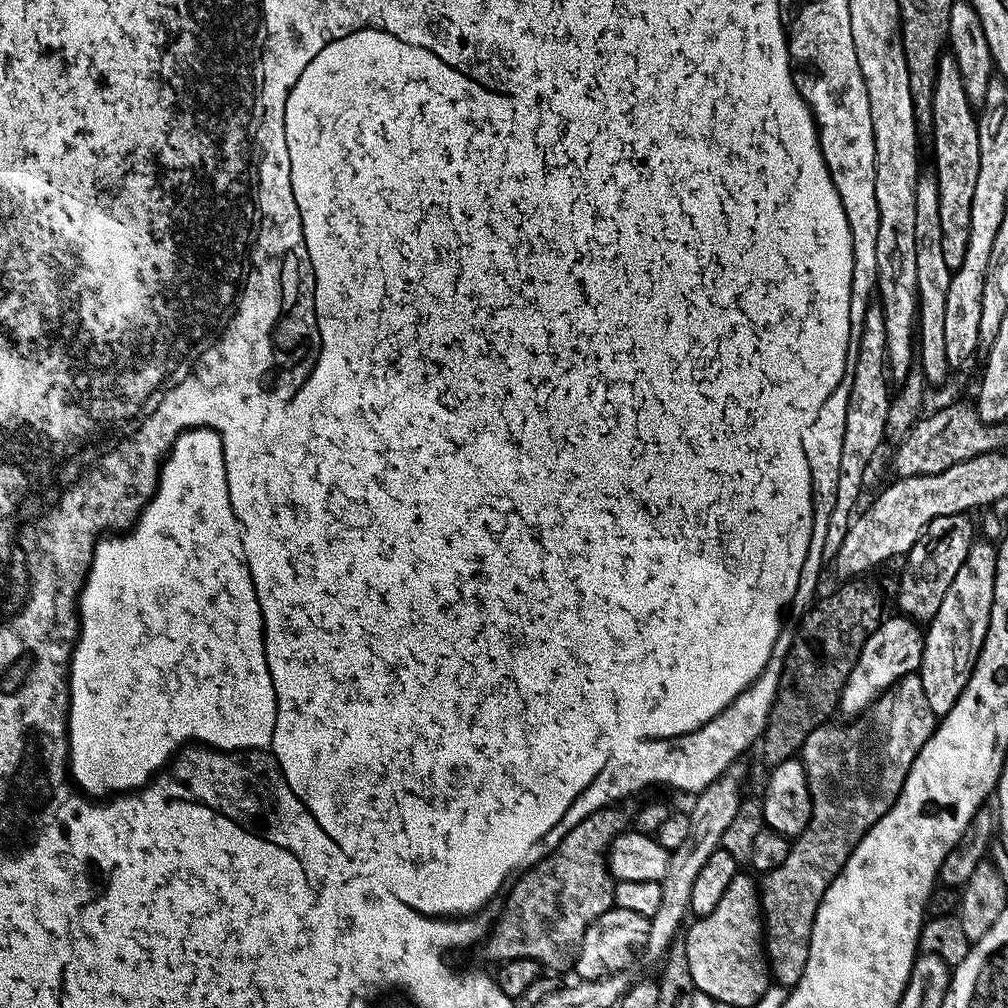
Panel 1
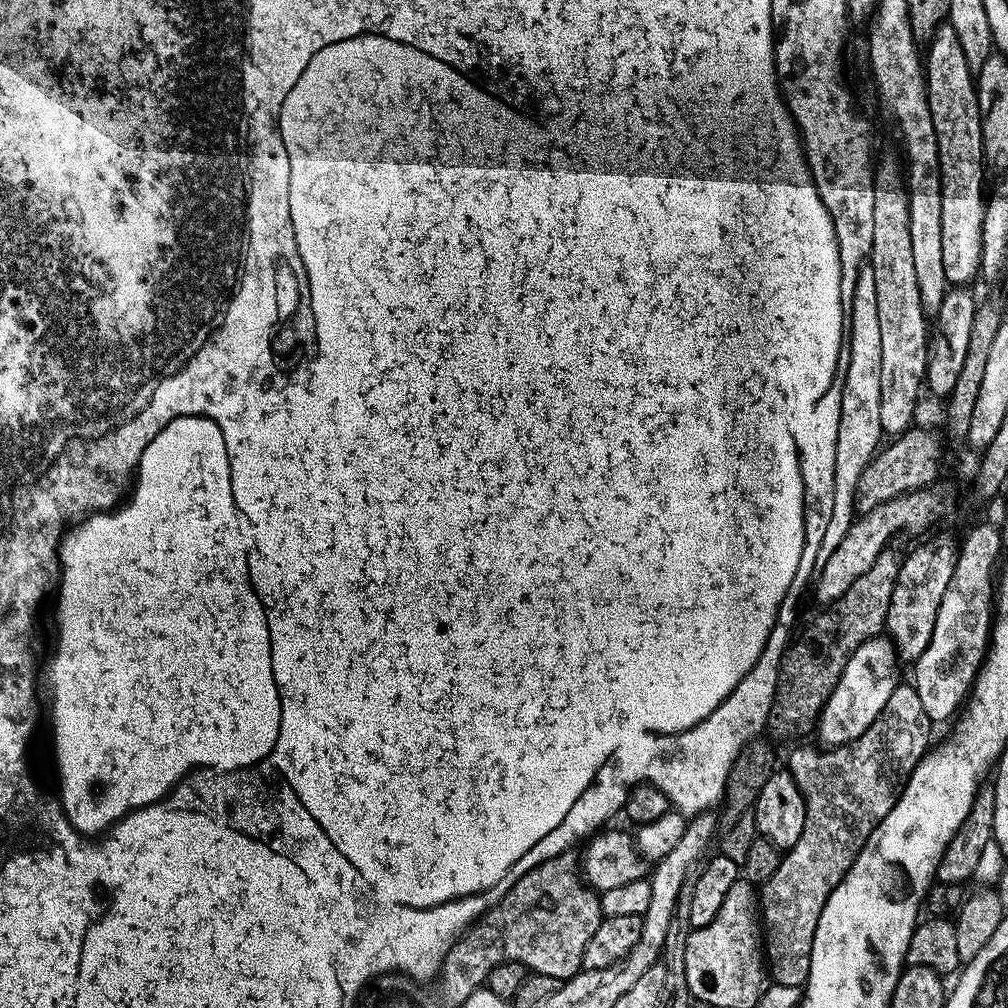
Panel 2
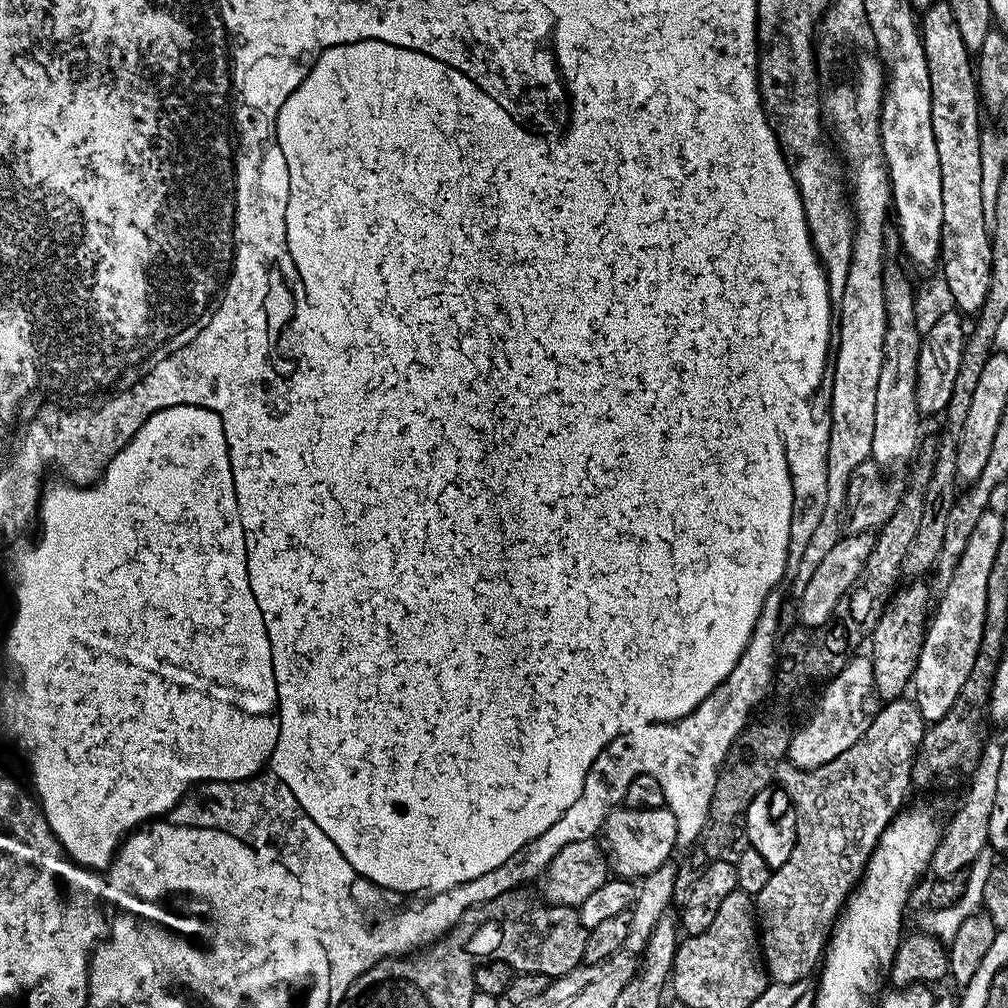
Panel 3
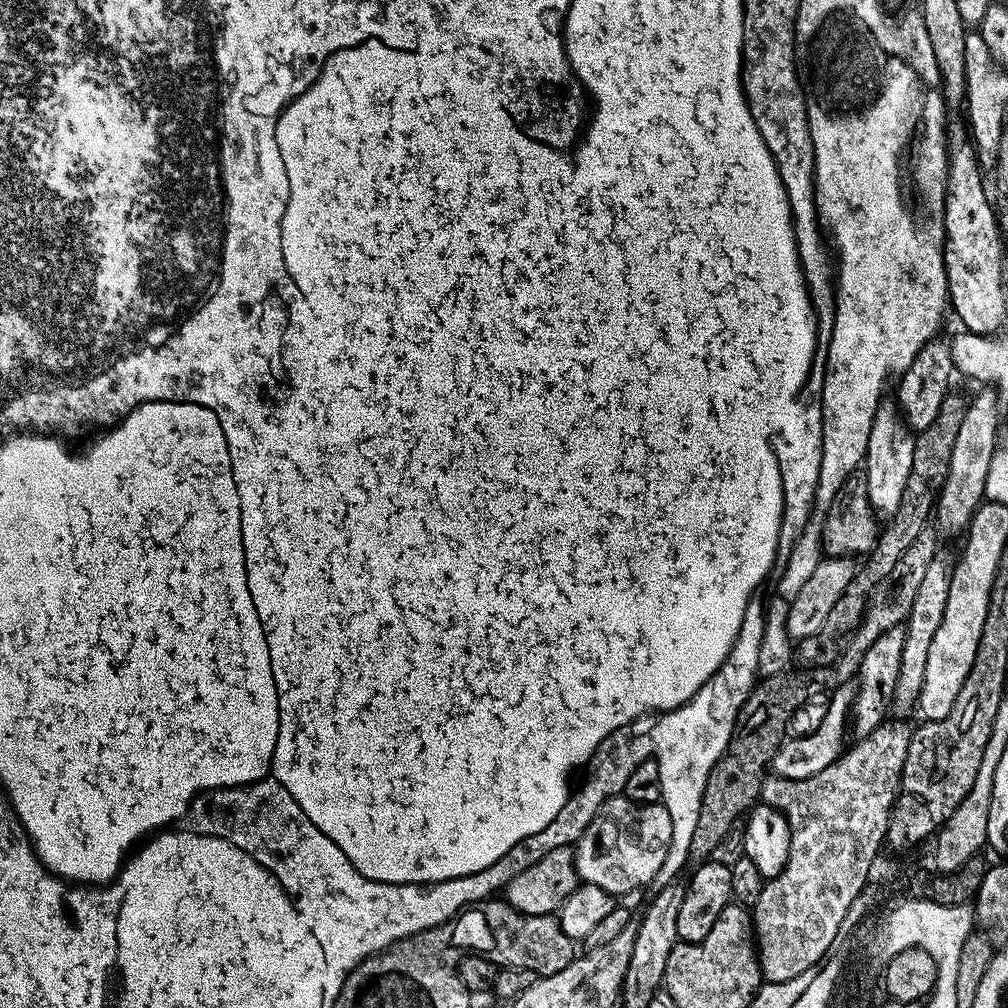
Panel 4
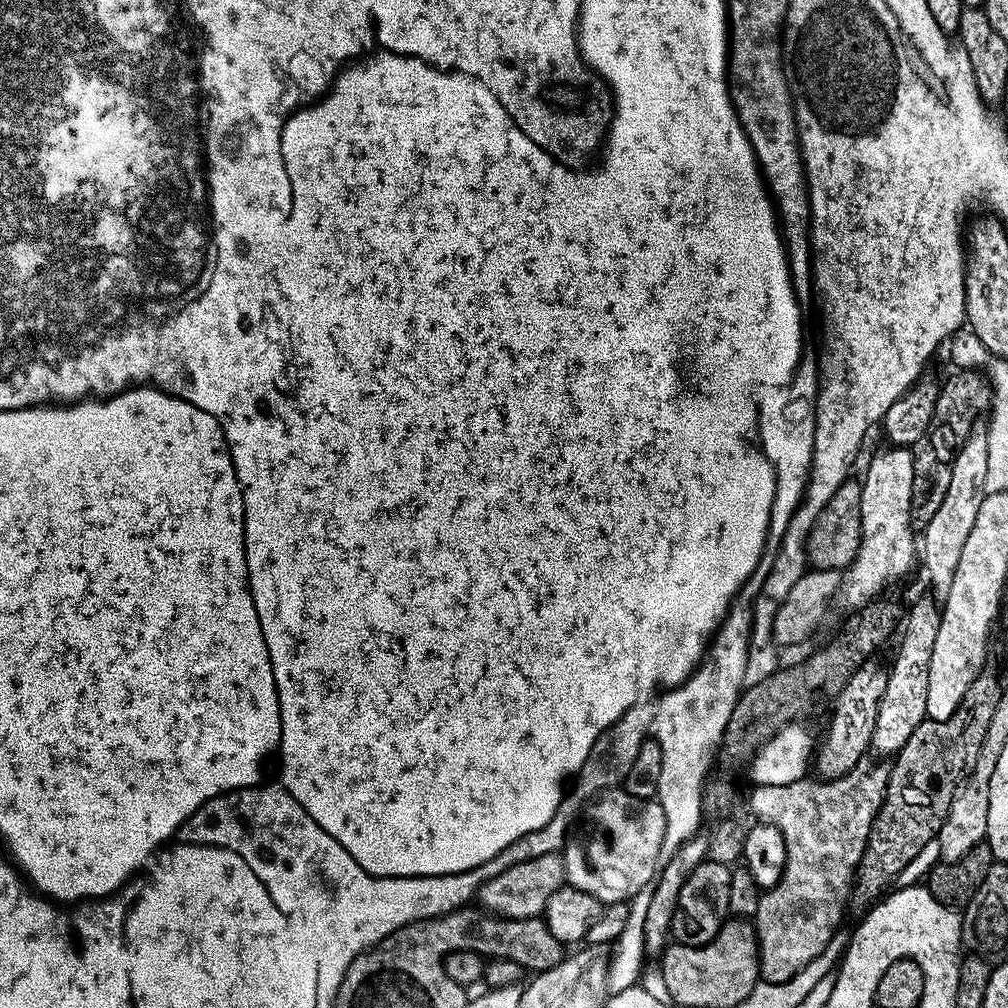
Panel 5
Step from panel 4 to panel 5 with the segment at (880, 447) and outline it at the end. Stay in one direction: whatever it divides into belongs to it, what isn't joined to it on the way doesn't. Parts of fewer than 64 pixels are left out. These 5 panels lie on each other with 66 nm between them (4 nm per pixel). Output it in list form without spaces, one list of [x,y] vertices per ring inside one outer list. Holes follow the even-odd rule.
[[[895,446],[885,447],[885,452],[880,452],[872,461],[868,464],[868,469],[865,470],[864,476],[862,475],[861,483],[861,538],[860,545],[858,546],[857,556],[853,558],[852,564],[849,564],[847,568],[843,569],[842,572],[842,583],[838,591],[838,600],[841,600],[848,608],[853,608],[853,610],[859,610],[864,607],[874,599],[877,599],[881,595],[880,592],[884,588],[884,584],[892,584],[895,580],[900,580],[908,571],[912,568],[912,563],[915,565],[918,560],[918,540],[912,537],[912,532],[914,533],[912,515],[910,514],[910,489],[914,486],[914,462],[912,461],[912,449],[898,448]]]

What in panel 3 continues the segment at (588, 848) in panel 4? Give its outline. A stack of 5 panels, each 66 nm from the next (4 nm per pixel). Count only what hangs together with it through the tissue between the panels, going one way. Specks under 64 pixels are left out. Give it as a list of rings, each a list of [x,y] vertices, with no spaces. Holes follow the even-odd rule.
[[[617,806],[604,820],[603,836],[606,848],[608,843],[611,871],[620,878],[643,878],[673,859],[672,852],[677,851],[678,822],[671,808],[667,806],[654,810],[634,810]]]

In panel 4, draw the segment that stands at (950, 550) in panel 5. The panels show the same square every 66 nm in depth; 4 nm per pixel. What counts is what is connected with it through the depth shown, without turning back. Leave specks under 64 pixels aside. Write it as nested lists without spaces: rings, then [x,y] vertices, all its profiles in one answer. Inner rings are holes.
[[[991,387],[980,388],[976,397],[971,397],[966,418],[962,418],[962,426],[958,426],[958,439],[954,442],[954,450],[950,450],[950,470],[946,474],[944,489],[936,499],[934,524],[941,533],[952,536],[955,532],[963,533],[972,516],[980,505],[985,503],[986,478],[990,470],[990,462],[998,447],[996,435],[1000,432],[1000,409],[997,394]]]

